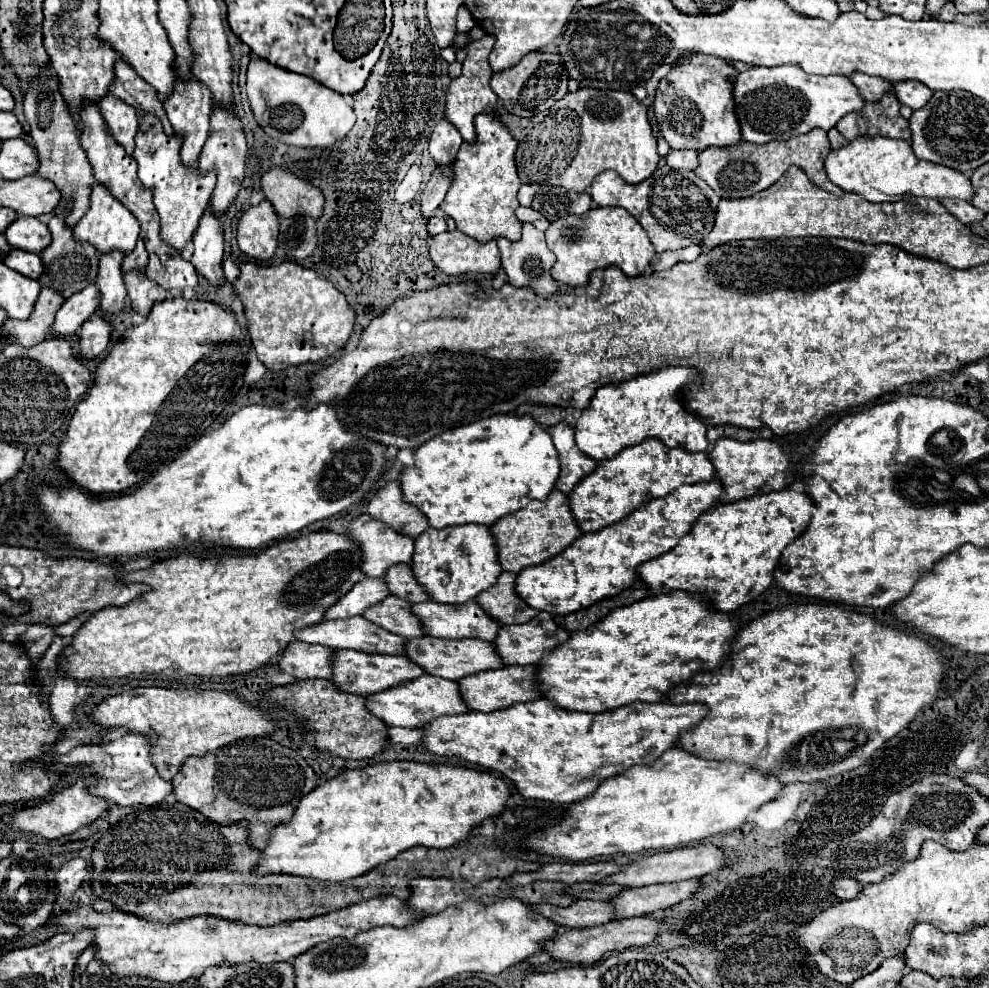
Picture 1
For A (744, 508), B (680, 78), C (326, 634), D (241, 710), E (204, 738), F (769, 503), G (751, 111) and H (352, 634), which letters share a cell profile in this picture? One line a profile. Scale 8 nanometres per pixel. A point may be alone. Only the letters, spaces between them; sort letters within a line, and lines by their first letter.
A F
B
C H
D E
G

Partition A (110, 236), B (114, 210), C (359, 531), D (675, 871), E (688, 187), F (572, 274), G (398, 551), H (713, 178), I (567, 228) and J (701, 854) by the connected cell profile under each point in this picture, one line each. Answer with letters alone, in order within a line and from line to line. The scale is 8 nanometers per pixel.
A B
C G
D J
E
F I
H

